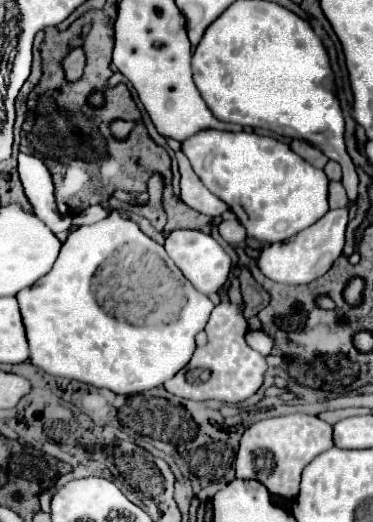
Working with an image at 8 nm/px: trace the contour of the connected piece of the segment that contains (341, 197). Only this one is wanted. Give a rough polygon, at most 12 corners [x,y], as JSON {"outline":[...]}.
{"outline":[[331,183],[329,209],[347,207],[349,199],[341,183]]}

